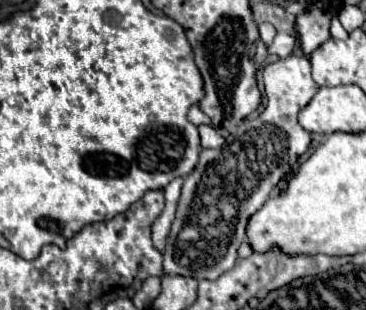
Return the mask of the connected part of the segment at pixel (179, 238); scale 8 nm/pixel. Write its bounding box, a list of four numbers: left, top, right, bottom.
[163,55,317,281]

